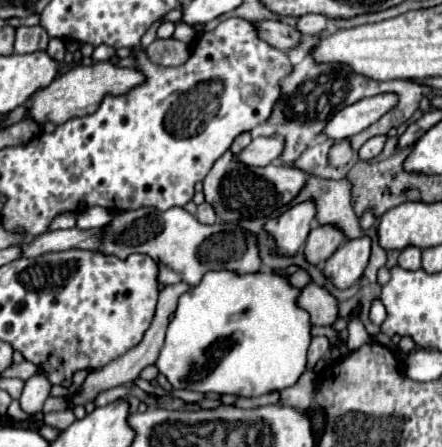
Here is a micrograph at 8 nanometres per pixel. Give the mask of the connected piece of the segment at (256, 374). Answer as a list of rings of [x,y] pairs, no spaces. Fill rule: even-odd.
[[[217,270],[217,272],[207,272],[201,280],[199,286],[193,286],[189,288],[181,298],[179,298],[179,306],[175,310],[175,318],[171,320],[169,328],[167,328],[167,336],[165,336],[165,344],[159,352],[159,358],[155,362],[157,370],[161,374],[165,374],[169,378],[169,382],[173,384],[173,388],[187,388],[187,390],[197,390],[197,392],[217,392],[217,394],[235,394],[235,396],[261,396],[261,394],[267,394],[267,392],[273,392],[273,390],[283,390],[283,388],[289,388],[293,386],[299,376],[305,372],[305,364],[307,364],[307,348],[311,344],[311,322],[309,322],[309,314],[305,310],[301,310],[295,300],[299,296],[301,290],[293,288],[287,278],[283,276],[277,276],[273,272],[255,272],[255,274],[243,274],[243,276],[237,276],[229,270]],[[223,340],[233,340],[235,344],[221,356],[221,360],[217,360],[215,364],[209,362],[209,348],[213,344],[219,344]]]

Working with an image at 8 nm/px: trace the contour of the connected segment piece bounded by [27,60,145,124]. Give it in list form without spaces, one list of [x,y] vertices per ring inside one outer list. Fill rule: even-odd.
[[[97,62],[91,66],[75,66],[69,72],[65,72],[63,76],[55,78],[47,88],[39,90],[29,102],[29,114],[35,122],[43,124],[43,122],[53,122],[53,124],[63,124],[69,118],[75,116],[87,116],[91,112],[95,112],[95,108],[99,108],[101,100],[111,94],[111,96],[121,96],[125,92],[129,92],[131,88],[143,84],[145,76],[141,70],[137,68],[119,68],[113,62]]]

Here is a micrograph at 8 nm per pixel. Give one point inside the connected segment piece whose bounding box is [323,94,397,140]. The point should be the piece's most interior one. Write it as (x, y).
(351, 120)

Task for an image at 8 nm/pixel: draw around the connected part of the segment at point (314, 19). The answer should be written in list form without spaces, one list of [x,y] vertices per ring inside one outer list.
[[[305,14],[305,16],[301,16],[297,20],[297,26],[295,28],[299,28],[299,32],[303,32],[303,36],[309,36],[309,34],[315,34],[315,32],[325,30],[327,22],[329,20],[325,16],[321,16],[321,14]]]

